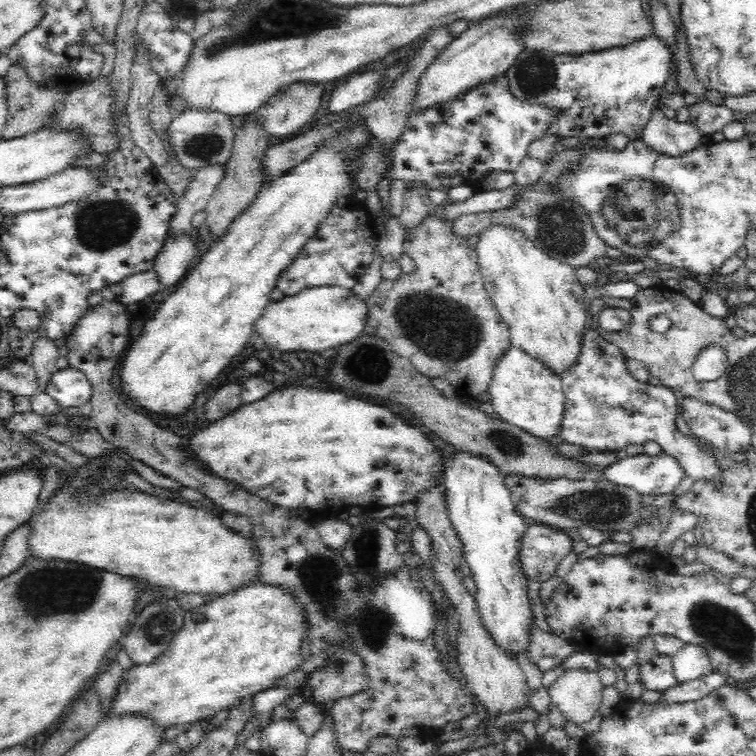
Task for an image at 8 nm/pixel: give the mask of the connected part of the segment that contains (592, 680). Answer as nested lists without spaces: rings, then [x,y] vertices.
[[[565,670],[548,687],[548,694],[564,720],[581,727],[588,720],[594,721],[604,687],[596,672]]]

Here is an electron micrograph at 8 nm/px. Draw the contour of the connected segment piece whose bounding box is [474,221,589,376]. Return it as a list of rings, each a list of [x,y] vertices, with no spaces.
[[[500,221],[486,225],[479,232],[478,242],[475,245],[483,285],[500,316],[509,326],[511,344],[524,349],[534,359],[544,361],[561,376],[561,372],[578,356],[582,331],[588,326],[588,300],[582,284],[576,277],[576,267],[559,261],[556,257],[549,256],[548,253],[537,248],[534,241],[516,225],[506,225]]]

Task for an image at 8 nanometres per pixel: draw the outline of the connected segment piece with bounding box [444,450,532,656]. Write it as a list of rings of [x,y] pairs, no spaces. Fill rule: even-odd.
[[[463,450],[445,454],[446,502],[455,530],[464,543],[464,558],[477,588],[476,605],[492,639],[510,655],[524,652],[531,627],[528,581],[519,570],[519,542],[527,525],[517,514],[503,473],[485,456]]]

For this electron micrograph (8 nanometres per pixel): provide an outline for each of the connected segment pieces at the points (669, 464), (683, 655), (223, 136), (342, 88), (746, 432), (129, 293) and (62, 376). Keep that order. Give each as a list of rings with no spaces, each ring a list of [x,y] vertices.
[[[664,452],[652,457],[642,454],[624,456],[604,469],[603,474],[611,484],[655,497],[671,494],[686,476],[680,463]]]
[[[686,643],[672,656],[672,674],[680,683],[698,680],[713,672],[710,654],[702,647]]]
[[[189,108],[170,121],[160,139],[175,159],[191,171],[210,163],[226,163],[231,155],[235,137],[231,118],[230,115],[211,108]]]
[[[377,71],[352,74],[331,92],[328,112],[330,116],[338,116],[348,112],[370,100],[377,89],[379,79]]]
[[[689,398],[682,403],[682,409],[681,415],[693,436],[713,444],[720,452],[741,454],[752,448],[753,432],[740,415],[726,412],[725,408],[716,407],[714,403]]]
[[[152,268],[124,279],[121,283],[122,294],[119,297],[124,306],[136,304],[144,298],[162,289],[157,272]]]
[[[74,367],[56,369],[47,380],[45,393],[59,408],[83,408],[91,402],[92,385],[84,372]]]

